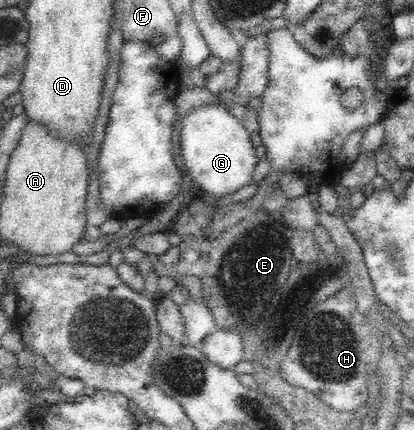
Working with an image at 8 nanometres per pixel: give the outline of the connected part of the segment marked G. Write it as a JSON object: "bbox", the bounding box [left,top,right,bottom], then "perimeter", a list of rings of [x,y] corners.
{"bbox":[180,104,261,199],"perimeter":[[[207,104],[207,106],[199,106],[197,110],[193,110],[183,122],[180,143],[181,155],[185,164],[184,170],[205,194],[223,199],[236,194],[245,184],[251,184],[261,153],[253,146],[251,136],[240,119],[221,107],[221,104],[217,104],[217,106]]]}

